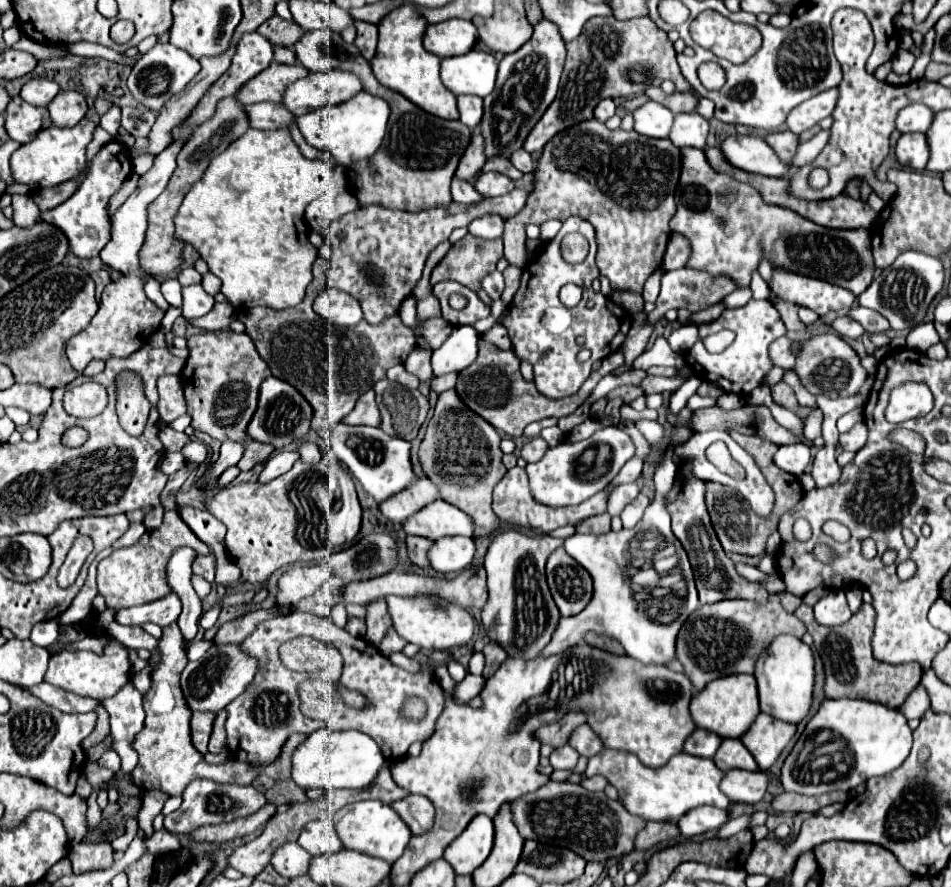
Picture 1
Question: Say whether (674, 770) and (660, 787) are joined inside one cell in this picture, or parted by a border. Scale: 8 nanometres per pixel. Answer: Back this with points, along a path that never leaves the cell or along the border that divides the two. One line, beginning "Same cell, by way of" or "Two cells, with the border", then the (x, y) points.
Same cell, by way of (665, 779)

